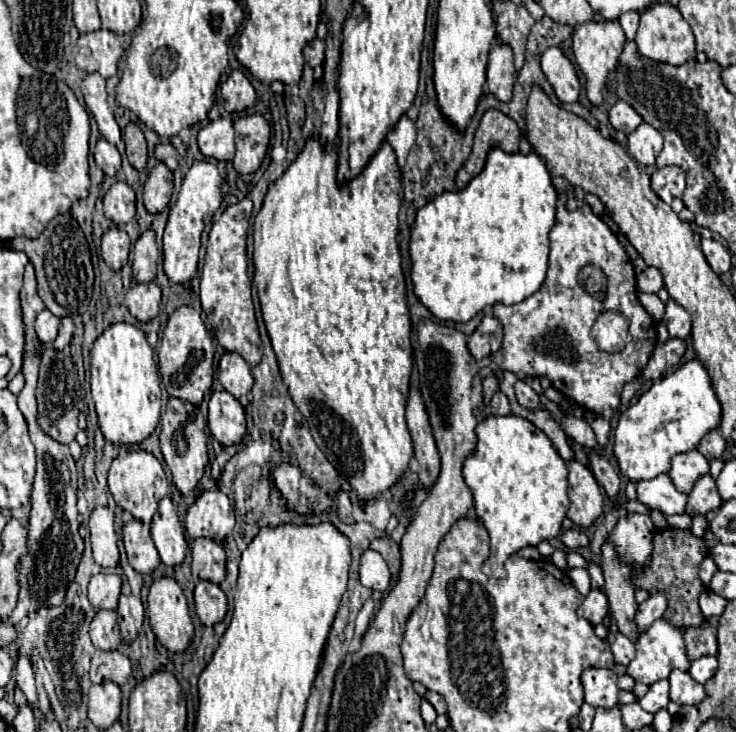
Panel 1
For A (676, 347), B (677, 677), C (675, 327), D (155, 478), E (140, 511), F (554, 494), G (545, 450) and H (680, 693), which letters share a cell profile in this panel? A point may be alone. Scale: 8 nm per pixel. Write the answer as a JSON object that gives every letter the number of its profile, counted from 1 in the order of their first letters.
{"A":1,"B":2,"C":3,"D":4,"E":4,"F":5,"G":5,"H":2}

